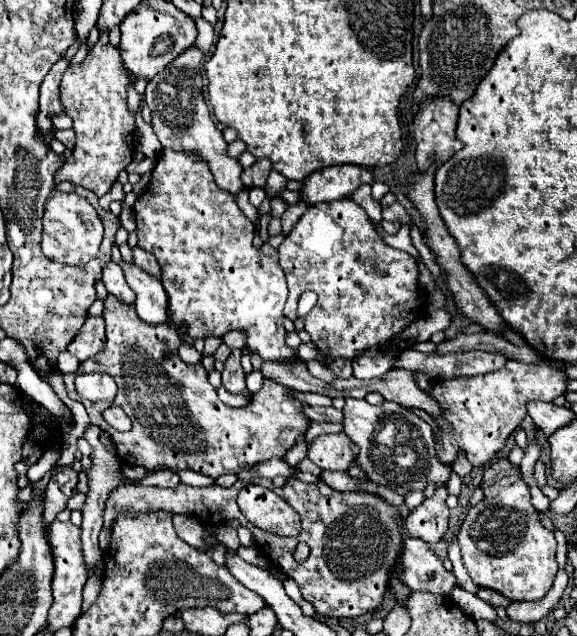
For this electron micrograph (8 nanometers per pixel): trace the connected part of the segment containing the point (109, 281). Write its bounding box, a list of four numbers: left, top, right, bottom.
[102,262,136,304]

